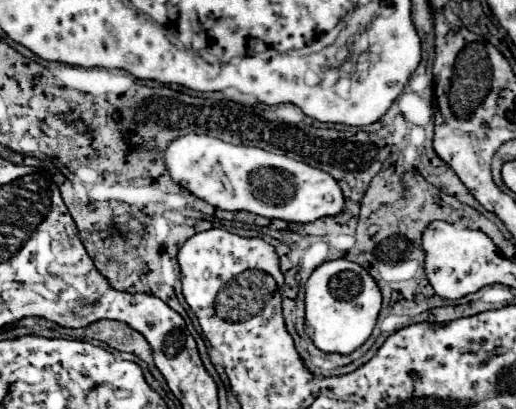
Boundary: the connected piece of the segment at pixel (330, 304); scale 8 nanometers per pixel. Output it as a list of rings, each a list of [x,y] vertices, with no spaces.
[[[346,258],[320,264],[306,282],[306,322],[314,328],[312,340],[324,352],[350,354],[372,334],[382,306],[382,292],[368,270]]]

